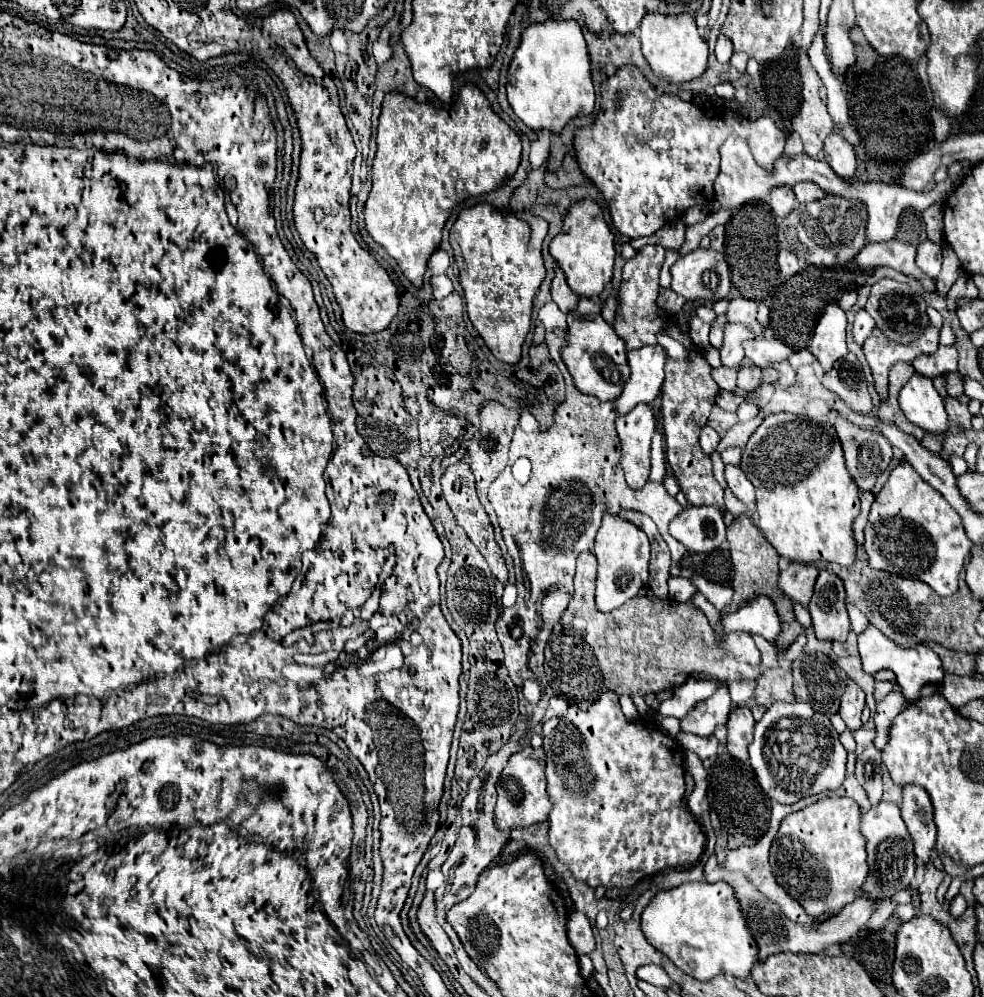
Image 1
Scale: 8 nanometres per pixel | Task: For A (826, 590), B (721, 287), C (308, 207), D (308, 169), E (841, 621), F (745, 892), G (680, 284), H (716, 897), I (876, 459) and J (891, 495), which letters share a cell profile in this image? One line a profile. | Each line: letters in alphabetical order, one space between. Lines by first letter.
A E
B G
C D
F
H
I
J

